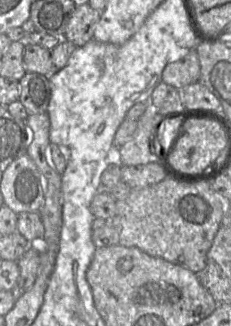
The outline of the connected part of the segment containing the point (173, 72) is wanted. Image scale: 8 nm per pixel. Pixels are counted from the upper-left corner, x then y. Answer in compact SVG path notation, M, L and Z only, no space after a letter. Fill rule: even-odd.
M191 50L183 58L168 63L162 72L162 82L182 90L187 85L195 83L200 77L199 57Z

